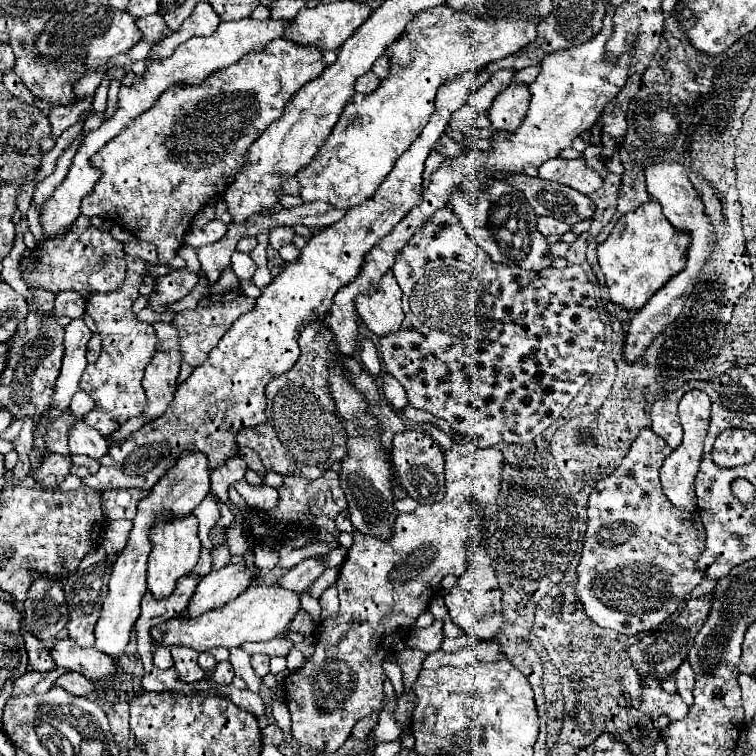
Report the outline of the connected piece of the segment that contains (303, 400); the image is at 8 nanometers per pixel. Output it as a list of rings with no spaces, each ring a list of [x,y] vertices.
[[[323,321],[307,323],[301,333],[301,355],[295,367],[271,379],[265,387],[265,423],[239,431],[237,445],[255,449],[265,469],[271,469],[279,475],[301,475],[307,479],[317,479],[335,461],[347,459],[347,429],[337,415],[335,399],[329,391],[329,367],[337,363],[329,349],[333,339],[333,331]]]

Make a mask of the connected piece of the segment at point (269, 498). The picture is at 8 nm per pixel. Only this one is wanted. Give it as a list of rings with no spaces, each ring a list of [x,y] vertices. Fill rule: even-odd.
[[[245,479],[233,483],[233,487],[239,491],[239,495],[247,501],[251,507],[261,507],[261,509],[273,509],[277,505],[277,489],[271,489],[269,485],[251,485]]]

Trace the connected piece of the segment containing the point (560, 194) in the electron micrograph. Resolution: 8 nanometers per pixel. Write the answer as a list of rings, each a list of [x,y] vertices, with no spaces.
[[[525,173],[507,175],[505,181],[525,193],[525,199],[537,215],[549,215],[571,225],[593,217],[593,201],[567,185],[541,177],[529,177]]]

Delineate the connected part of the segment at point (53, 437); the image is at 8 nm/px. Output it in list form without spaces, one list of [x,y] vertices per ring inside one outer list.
[[[65,411],[65,415],[61,419],[57,419],[57,423],[53,423],[53,427],[49,427],[49,439],[45,439],[49,453],[61,453],[61,455],[69,453],[67,431],[73,421],[77,421],[77,417],[73,417],[69,411]]]

